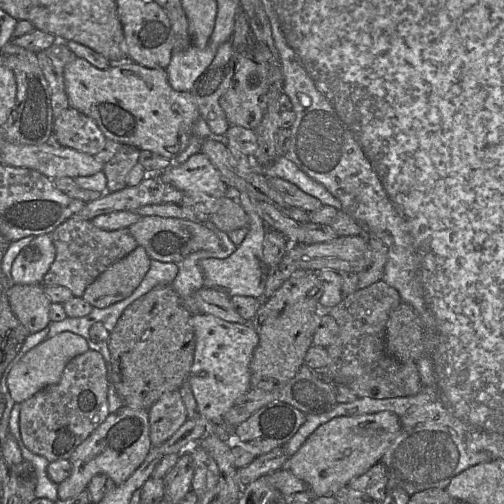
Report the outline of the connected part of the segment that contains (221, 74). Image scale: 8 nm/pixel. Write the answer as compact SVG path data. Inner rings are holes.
M229 40L219 46L213 61L196 79L191 90L200 117L217 136L225 136L230 126L220 105L220 97L228 89L234 72L235 53Z

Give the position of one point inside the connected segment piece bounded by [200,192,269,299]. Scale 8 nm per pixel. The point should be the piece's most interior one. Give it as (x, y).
(244, 272)

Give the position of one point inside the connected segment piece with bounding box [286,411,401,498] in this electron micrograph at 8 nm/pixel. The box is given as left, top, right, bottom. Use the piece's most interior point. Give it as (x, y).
(345, 447)

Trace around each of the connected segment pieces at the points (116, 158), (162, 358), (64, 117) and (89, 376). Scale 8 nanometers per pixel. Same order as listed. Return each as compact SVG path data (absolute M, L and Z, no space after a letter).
M121 145L116 154L104 164L102 171L107 179L107 192L127 187L128 174L138 163L140 151L131 145Z
M172 285L157 286L125 308L107 341L114 386L124 406L148 411L164 393L185 383L195 351L191 317Z
M71 106L54 119L54 139L60 145L97 155L107 138L96 121Z
M94 350L71 359L60 381L21 403L19 430L25 446L49 462L70 459L75 449L109 415L107 369L103 356Z

